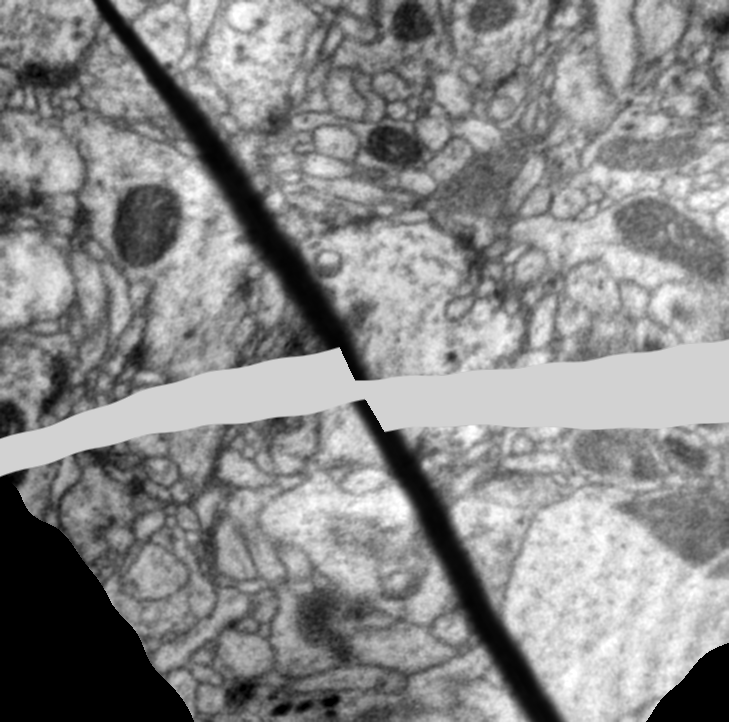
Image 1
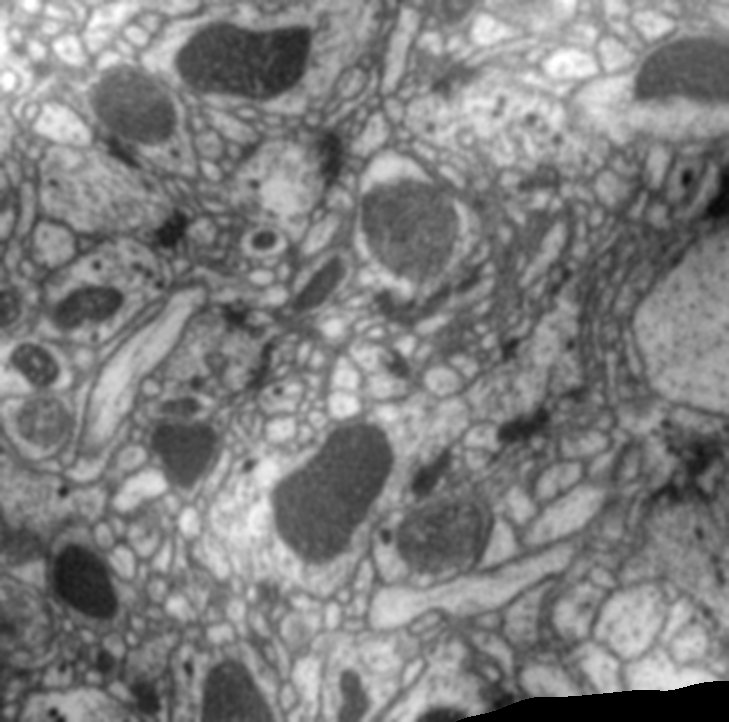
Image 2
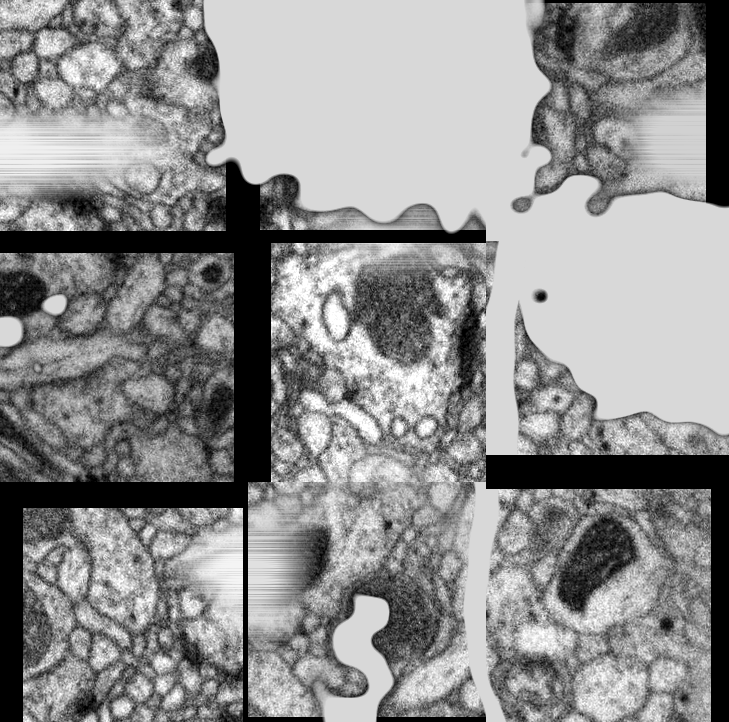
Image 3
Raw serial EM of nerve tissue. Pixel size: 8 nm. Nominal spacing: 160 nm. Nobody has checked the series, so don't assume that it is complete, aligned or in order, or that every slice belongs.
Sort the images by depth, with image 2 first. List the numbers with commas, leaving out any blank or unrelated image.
2, 3, 1

